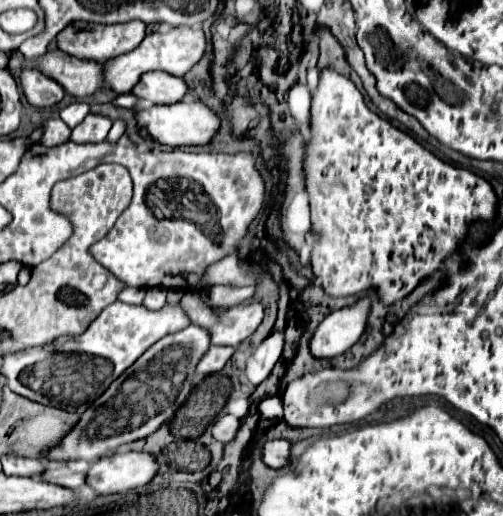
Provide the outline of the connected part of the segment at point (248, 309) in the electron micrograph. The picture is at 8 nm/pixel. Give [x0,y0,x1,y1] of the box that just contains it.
[181,287,264,348]

